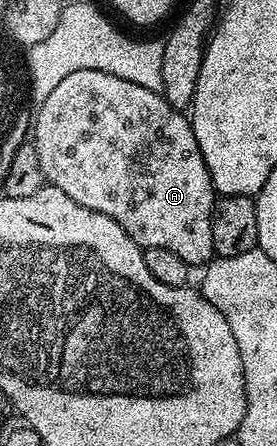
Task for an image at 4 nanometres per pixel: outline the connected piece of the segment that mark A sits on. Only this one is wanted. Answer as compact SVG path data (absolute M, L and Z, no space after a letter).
M95 69L80 72L80 79L81 103L42 102L41 108L36 108L35 118L31 123L31 141L39 153L39 165L43 165L46 184L67 193L67 197L71 197L71 201L75 201L95 213L103 213L107 217L111 217L111 221L119 224L143 249L146 247L171 249L171 253L179 253L179 257L183 257L183 261L187 261L190 265L208 263L210 259L214 258L211 221L213 220L215 192L209 170L203 161L203 153L199 153L199 145L195 141L192 122L180 110L173 108L161 93L143 89L143 85L135 85L135 81L123 81L123 77L115 77L111 73L103 73Z

